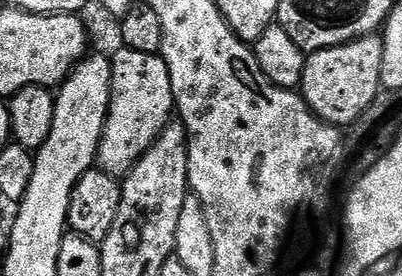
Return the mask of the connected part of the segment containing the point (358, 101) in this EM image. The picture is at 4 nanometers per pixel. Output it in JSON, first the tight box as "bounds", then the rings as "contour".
{"bounds":[300,35,382,127],"contour":[[[371,35],[327,49],[313,50],[304,63],[300,92],[306,106],[322,121],[335,127],[350,125],[380,93],[382,83],[382,39]]]}

